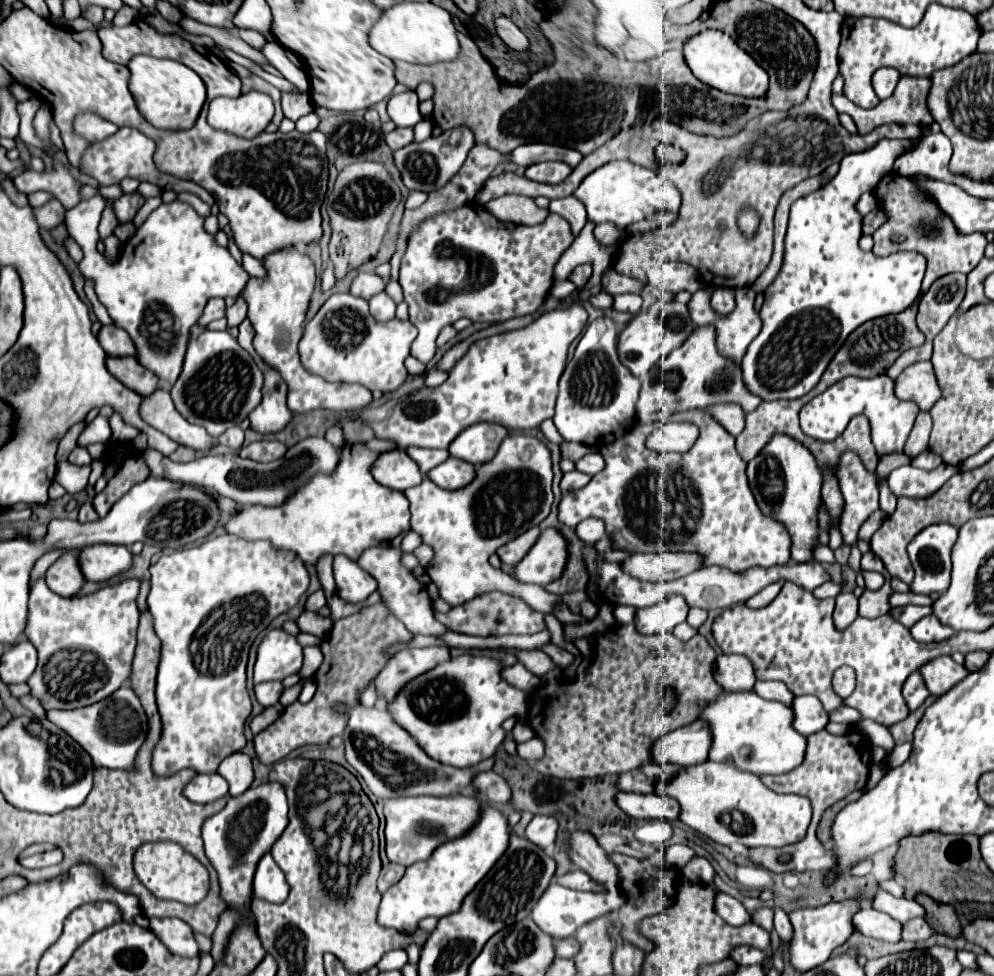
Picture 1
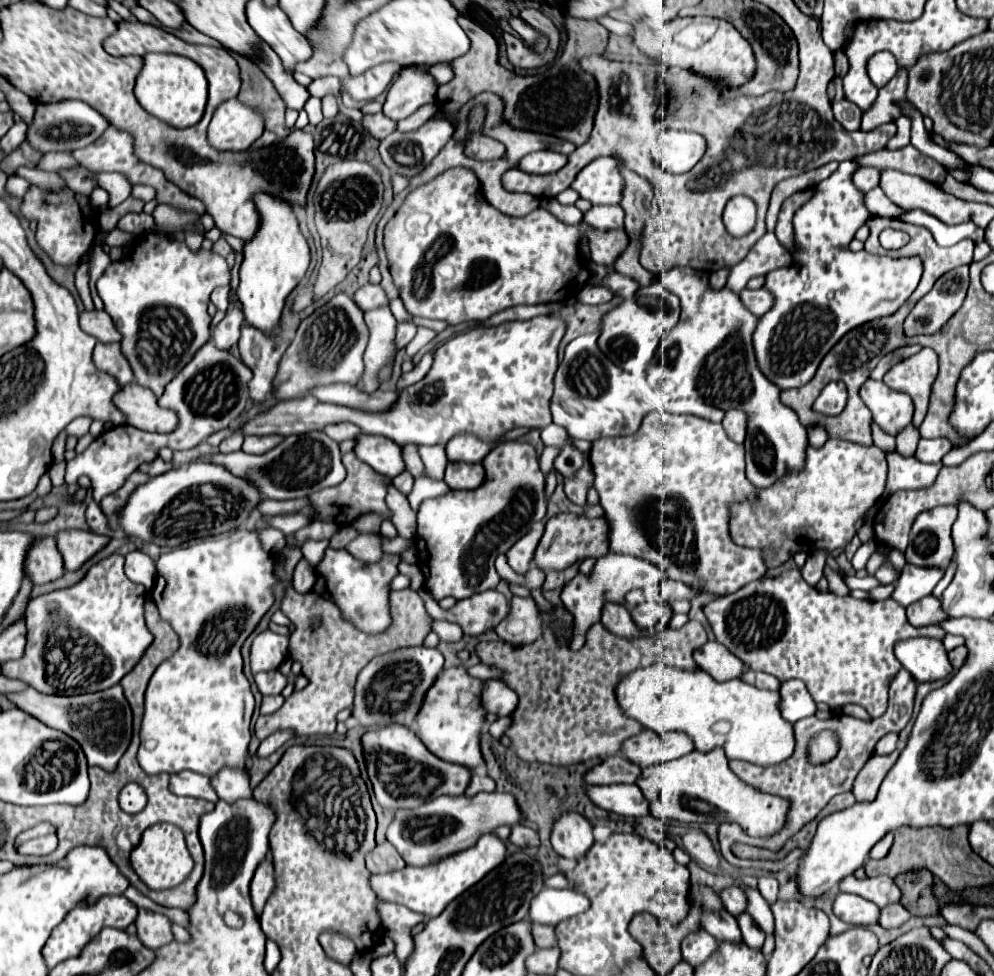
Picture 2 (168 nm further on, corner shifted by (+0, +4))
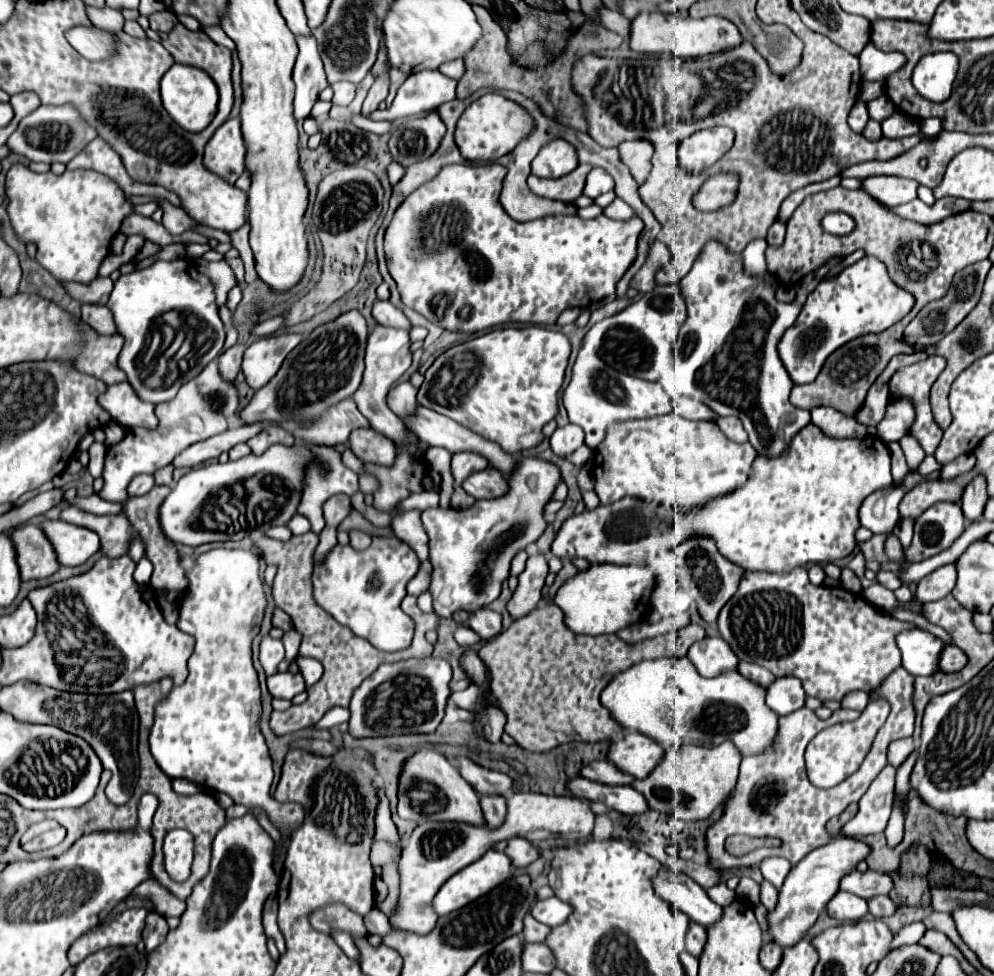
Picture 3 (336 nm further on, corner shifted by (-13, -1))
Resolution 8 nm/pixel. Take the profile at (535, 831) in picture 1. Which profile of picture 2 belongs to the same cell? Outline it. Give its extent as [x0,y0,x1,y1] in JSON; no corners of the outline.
[510,824,540,848]

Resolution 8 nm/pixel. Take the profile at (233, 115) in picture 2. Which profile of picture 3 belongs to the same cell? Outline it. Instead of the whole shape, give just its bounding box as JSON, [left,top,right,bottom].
[205,119,245,183]

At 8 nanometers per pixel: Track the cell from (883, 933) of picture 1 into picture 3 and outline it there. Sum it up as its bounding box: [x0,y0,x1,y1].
[825,891,869,923]

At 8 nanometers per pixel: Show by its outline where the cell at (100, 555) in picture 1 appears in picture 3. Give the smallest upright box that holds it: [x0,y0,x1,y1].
[41,519,99,565]

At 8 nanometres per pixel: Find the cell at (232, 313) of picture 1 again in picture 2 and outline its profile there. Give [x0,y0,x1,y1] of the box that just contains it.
[214,308,244,348]

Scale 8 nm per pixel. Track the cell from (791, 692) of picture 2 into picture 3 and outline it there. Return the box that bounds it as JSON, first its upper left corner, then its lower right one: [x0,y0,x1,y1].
[767,677,805,715]

